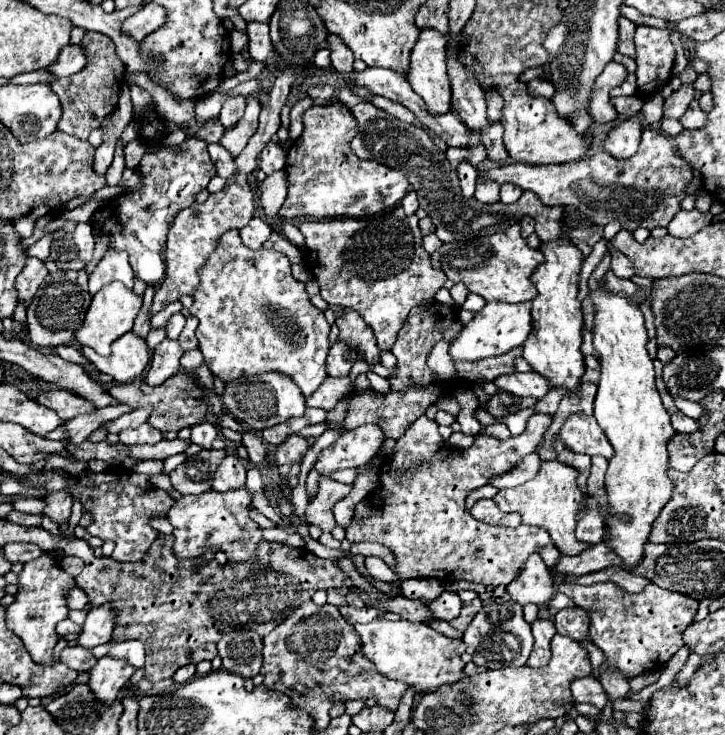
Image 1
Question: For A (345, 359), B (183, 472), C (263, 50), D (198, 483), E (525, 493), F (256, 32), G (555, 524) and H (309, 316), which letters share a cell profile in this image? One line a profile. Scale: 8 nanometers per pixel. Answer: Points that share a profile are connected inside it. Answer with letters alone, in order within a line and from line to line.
A
B D
C F
E G
H

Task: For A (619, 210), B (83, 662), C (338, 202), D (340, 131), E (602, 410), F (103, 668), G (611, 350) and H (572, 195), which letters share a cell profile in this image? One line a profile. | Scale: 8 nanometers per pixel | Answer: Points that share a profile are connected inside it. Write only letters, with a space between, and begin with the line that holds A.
A H
B
C D
E G
F

